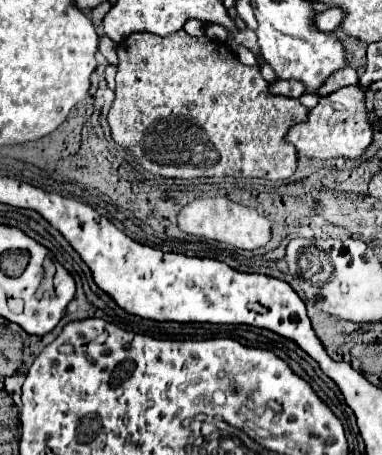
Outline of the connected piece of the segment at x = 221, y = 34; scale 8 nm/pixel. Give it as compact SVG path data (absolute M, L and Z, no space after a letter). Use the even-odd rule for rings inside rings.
M207 23L205 35L211 40L224 42L227 39L228 31L221 25Z

